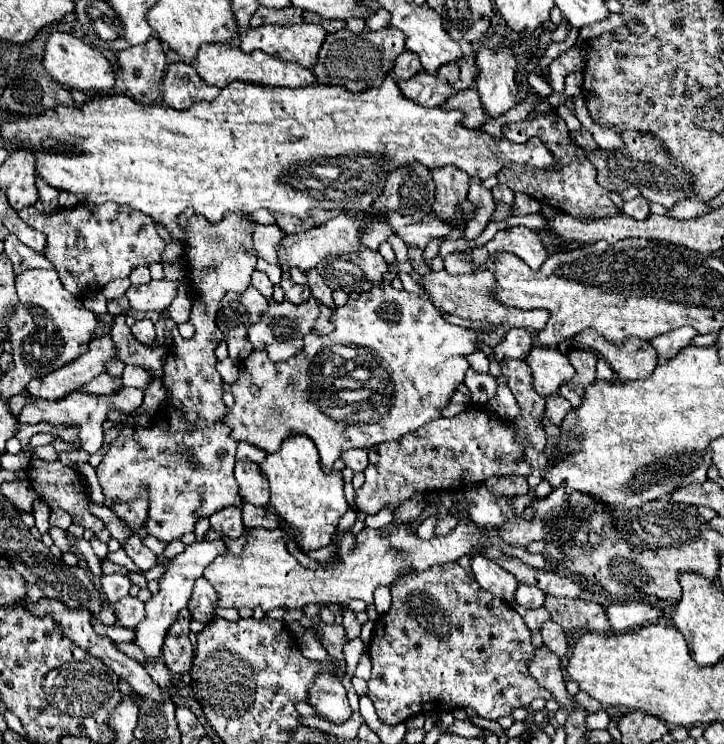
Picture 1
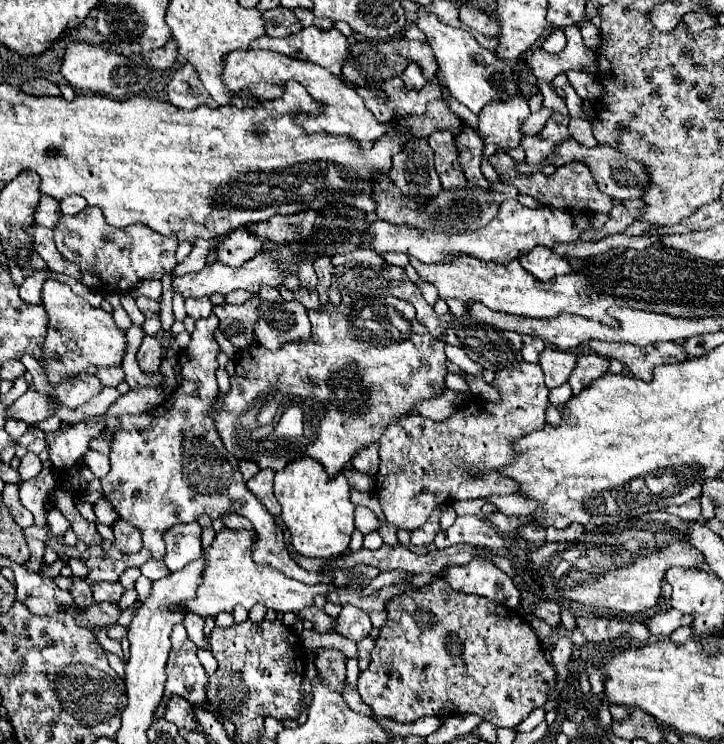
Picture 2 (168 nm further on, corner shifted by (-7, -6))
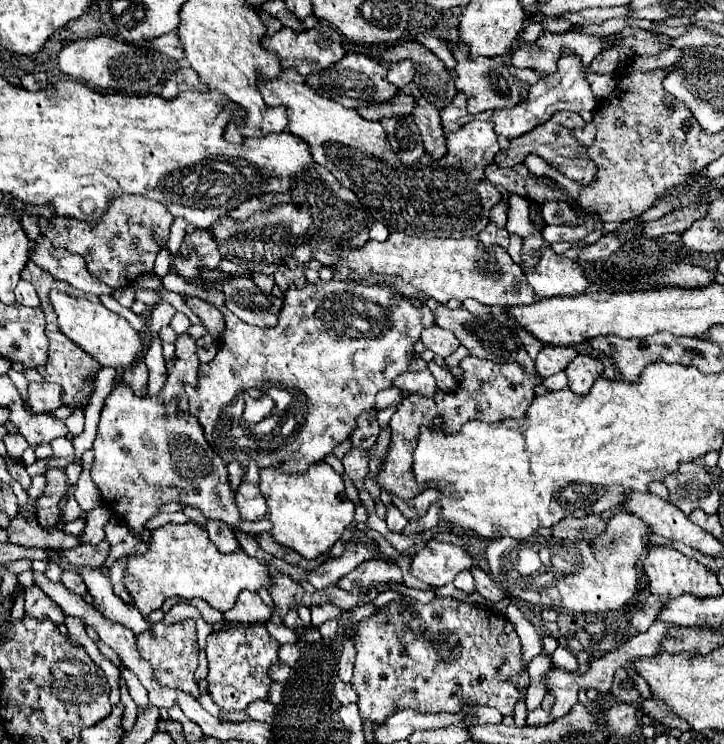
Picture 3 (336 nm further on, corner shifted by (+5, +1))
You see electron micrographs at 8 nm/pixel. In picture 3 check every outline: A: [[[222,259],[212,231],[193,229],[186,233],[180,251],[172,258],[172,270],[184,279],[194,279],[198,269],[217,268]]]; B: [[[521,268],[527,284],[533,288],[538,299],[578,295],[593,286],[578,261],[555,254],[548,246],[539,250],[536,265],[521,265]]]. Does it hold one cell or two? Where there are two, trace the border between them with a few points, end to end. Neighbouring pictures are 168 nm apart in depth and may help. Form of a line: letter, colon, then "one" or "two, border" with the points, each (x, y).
A: one
B: one

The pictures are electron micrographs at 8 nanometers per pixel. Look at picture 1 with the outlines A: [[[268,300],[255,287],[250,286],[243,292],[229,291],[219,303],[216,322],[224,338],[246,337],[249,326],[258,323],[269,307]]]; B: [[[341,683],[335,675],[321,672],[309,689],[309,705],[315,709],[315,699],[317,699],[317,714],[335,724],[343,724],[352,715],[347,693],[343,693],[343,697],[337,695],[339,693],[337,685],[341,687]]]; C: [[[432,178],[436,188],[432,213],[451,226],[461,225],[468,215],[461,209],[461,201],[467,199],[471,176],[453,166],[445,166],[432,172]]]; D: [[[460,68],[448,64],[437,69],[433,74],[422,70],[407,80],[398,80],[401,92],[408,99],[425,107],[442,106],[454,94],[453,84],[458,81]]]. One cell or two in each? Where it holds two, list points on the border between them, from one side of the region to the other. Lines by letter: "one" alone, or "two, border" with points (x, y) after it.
A: one
B: one
C: one
D: one

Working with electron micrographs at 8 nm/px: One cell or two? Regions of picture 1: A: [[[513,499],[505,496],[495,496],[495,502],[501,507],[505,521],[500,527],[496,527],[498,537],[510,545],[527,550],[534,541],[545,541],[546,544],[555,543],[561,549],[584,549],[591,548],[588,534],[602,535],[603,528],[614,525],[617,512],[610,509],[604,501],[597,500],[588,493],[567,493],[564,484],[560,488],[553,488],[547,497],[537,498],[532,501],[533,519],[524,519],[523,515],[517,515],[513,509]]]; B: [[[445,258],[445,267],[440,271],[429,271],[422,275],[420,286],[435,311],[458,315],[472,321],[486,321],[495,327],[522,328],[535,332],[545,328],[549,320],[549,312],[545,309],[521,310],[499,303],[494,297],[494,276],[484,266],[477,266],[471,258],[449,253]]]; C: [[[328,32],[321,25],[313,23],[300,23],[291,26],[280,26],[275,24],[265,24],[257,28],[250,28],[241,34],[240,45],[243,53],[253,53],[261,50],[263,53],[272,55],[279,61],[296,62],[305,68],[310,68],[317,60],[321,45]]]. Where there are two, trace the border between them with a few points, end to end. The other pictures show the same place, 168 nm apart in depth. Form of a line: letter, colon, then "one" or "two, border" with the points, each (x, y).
A: one
B: two, border (476, 265), (470, 272), (455, 274), (451, 274), (444, 268)
C: one

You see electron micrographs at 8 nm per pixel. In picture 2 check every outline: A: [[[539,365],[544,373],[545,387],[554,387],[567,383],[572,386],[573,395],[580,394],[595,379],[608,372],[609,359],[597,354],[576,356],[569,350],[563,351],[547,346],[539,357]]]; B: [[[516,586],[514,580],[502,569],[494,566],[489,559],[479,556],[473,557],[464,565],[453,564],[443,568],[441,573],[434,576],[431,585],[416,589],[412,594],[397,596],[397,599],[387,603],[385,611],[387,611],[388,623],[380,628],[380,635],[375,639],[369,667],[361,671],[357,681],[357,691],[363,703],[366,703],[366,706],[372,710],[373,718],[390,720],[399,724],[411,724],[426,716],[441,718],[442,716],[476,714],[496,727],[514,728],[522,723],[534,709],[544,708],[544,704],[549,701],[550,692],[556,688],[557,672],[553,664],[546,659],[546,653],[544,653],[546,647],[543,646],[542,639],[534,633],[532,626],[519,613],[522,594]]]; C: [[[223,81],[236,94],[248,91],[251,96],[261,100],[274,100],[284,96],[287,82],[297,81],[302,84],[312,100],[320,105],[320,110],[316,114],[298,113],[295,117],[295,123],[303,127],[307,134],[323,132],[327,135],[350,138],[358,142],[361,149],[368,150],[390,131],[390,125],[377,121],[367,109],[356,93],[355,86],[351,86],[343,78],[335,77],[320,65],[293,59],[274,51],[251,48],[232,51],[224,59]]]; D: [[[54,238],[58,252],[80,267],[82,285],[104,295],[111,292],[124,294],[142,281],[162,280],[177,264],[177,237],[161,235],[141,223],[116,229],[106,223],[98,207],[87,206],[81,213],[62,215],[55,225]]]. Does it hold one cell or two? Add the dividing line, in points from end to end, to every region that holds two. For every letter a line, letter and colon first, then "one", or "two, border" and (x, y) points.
A: two, border (577, 356), (572, 369), (567, 382)
B: two, border (436, 575), (446, 580), (456, 590), (479, 594), (492, 601), (517, 609)
C: one
D: one

